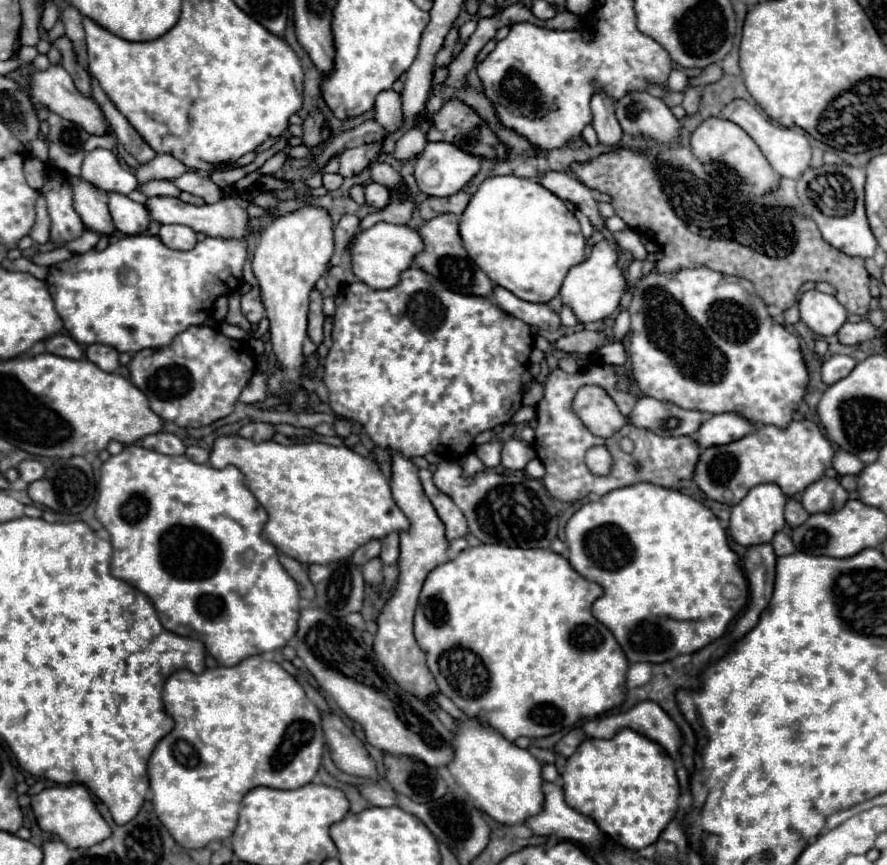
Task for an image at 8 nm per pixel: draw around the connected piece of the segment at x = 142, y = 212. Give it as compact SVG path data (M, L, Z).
M109 193L109 213L117 231L125 235L143 233L151 221L145 205L135 203L121 193Z

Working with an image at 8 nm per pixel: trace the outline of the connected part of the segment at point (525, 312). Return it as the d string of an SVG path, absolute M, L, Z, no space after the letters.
M495 287L493 289L493 301L509 315L533 325L533 327L539 327L539 329L557 329L561 327L561 321L559 321L559 315L553 313L545 303L529 303L529 301L523 301L519 297L515 297L511 291L503 289L503 287Z

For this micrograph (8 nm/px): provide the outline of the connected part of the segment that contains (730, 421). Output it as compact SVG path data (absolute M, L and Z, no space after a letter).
M735 413L713 415L701 423L697 433L693 435L695 443L703 451L705 447L721 447L725 443L733 443L733 439L741 439L751 431L751 423Z

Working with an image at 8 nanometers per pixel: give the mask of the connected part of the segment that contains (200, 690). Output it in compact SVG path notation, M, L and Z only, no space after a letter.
M253 655L235 667L205 669L195 675L187 669L175 671L163 687L163 703L175 727L165 735L147 765L153 791L153 809L163 827L185 849L203 849L211 841L233 835L243 795L259 785L273 789L297 789L313 781L323 755L321 713L307 699L301 683L279 663Z

